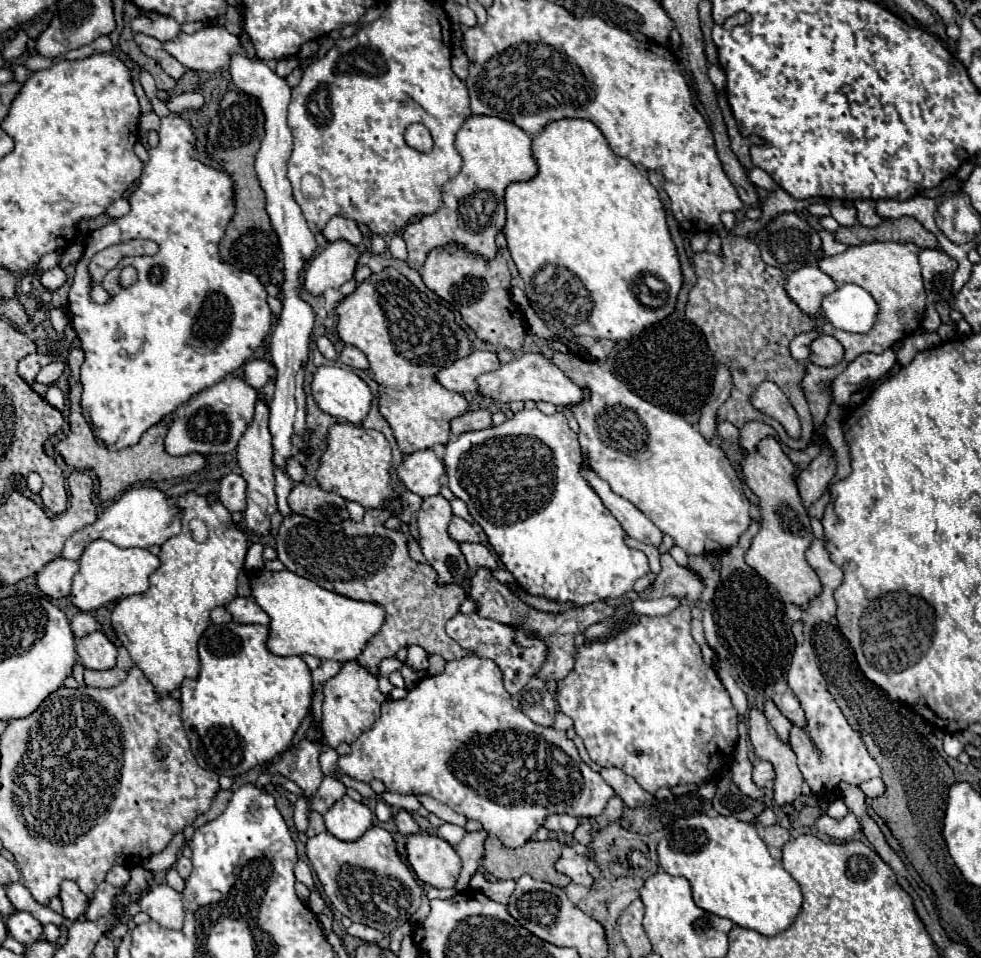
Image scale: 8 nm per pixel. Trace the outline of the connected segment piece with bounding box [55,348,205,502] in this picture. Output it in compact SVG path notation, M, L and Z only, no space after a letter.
M77 348L69 350L65 364L69 366L67 384L69 384L69 426L71 428L69 428L69 434L55 444L55 452L63 458L63 462L67 466L89 468L89 470L95 472L95 476L99 478L99 500L101 502L115 500L119 494L123 494L127 488L131 488L131 486L135 486L139 482L173 480L173 478L189 476L189 474L203 468L205 458L201 454L187 454L187 456L175 458L175 456L169 456L163 450L163 438L165 438L165 432L167 432L165 424L157 424L157 426L149 428L135 446L129 446L125 450L115 450L113 452L113 450L107 450L105 446L97 444L97 440L93 436L93 430L89 428L89 422L85 420L85 416L81 412L81 404L79 404L79 398L81 398L79 368L83 364L83 352L77 350Z

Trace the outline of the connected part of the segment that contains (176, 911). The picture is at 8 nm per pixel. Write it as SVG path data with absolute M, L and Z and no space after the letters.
M167 884L151 886L139 900L139 906L151 920L163 928L179 930L183 926L183 904L181 894Z

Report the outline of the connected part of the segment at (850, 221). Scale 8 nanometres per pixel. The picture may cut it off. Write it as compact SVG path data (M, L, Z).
M833 200L833 202L829 204L829 208L831 208L831 216L833 216L841 226L853 226L853 224L857 224L857 220L855 220L855 208L853 208L853 206L845 208L839 200Z

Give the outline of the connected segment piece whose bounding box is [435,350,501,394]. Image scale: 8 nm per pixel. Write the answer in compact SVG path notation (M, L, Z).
M473 350L469 356L455 360L455 364L441 368L435 374L435 380L439 380L439 384L443 384L443 388L451 390L451 392L475 392L475 378L485 374L485 372L493 372L497 370L501 364L497 360L497 356L493 352L483 352L483 350Z

